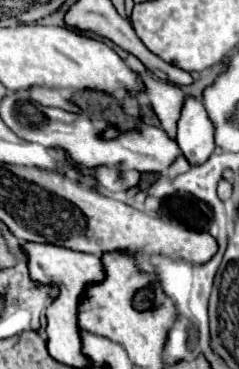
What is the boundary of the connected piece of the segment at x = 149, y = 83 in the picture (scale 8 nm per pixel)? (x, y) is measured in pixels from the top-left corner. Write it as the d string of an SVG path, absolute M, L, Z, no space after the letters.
M128 53L126 63L128 63L128 67L132 67L132 71L138 71L142 75L142 79L146 83L148 99L152 103L154 113L160 119L160 125L164 127L164 131L168 131L168 135L174 137L176 135L176 121L180 117L180 109L182 109L186 95L182 93L180 87L156 79L134 55Z

